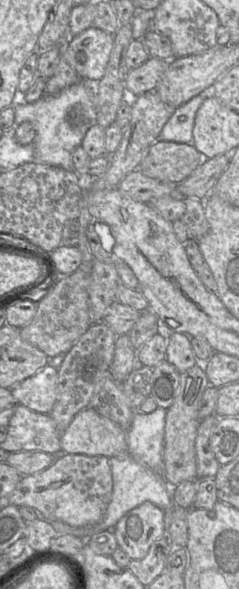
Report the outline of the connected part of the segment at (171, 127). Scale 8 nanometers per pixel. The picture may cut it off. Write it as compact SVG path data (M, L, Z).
M206 89L175 108L171 117L163 126L158 140L194 145L193 127L195 116L202 102L210 96L212 96L212 89Z

